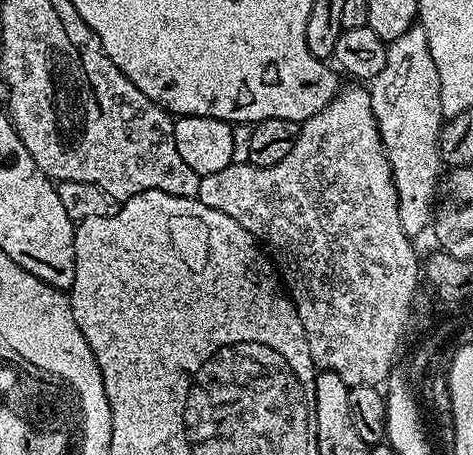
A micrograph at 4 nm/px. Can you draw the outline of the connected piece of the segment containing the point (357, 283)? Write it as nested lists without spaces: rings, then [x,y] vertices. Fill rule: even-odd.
[[[352,84],[352,87],[341,89],[322,112],[310,116],[300,123],[298,140],[294,140],[294,148],[290,148],[290,156],[273,166],[231,165],[222,168],[222,172],[210,172],[210,176],[201,178],[196,197],[206,208],[215,208],[217,212],[226,212],[230,220],[238,220],[246,232],[256,237],[270,251],[274,263],[287,293],[298,312],[298,320],[302,320],[302,328],[306,332],[306,340],[310,344],[310,356],[316,361],[320,370],[329,370],[338,376],[348,387],[375,386],[387,383],[388,374],[397,365],[396,349],[400,346],[400,337],[404,329],[410,326],[407,311],[408,299],[412,294],[413,283],[422,282],[422,262],[416,259],[416,250],[412,247],[413,239],[402,228],[402,220],[398,216],[398,192],[394,188],[390,160],[384,151],[384,145],[378,132],[378,124],[374,118],[371,93],[363,85]]]

